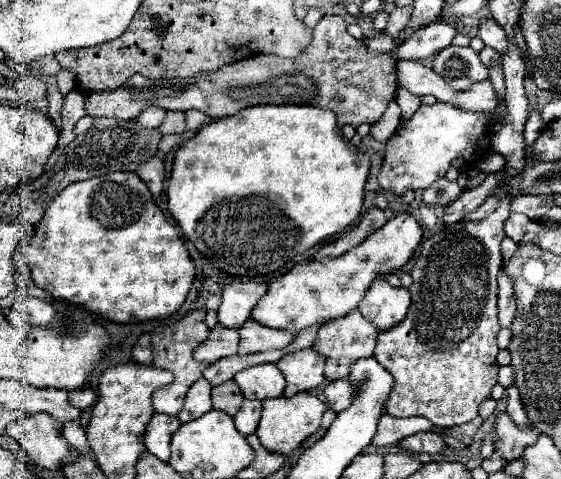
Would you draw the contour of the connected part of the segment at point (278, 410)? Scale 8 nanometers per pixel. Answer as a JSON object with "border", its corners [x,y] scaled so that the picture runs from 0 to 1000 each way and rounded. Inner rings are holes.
{"border":[[[531,818],[520,831],[485,831],[485,835],[471,835],[471,856],[467,856],[467,877],[460,885],[456,910],[463,914],[463,923],[474,931],[474,939],[481,944],[496,944],[496,948],[520,948],[553,906],[560,906],[570,894],[574,881],[574,864],[581,860],[581,843],[553,818]]]}

